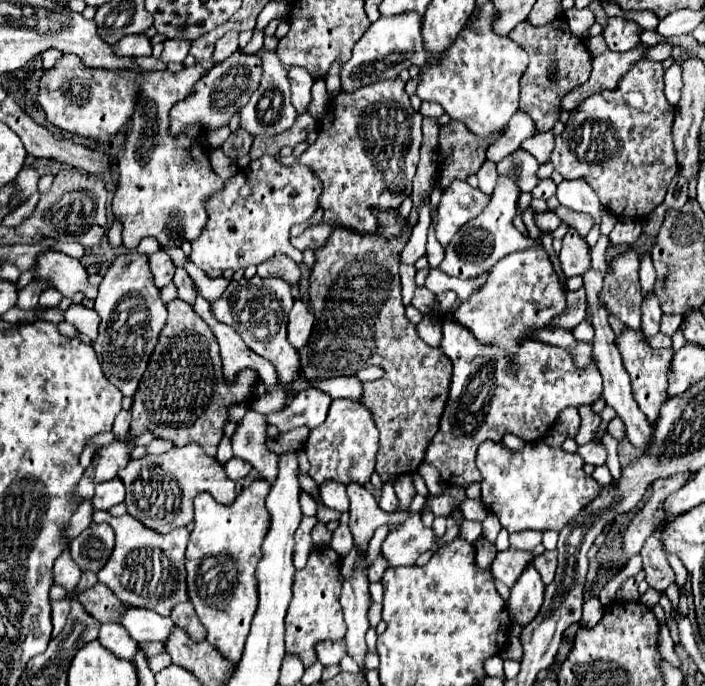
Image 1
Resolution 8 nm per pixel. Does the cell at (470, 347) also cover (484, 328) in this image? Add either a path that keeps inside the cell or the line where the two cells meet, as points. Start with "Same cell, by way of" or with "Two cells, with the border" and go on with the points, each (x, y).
Two cells, with the border (456, 320), (456, 322), (460, 323), (460, 326), (467, 327), (480, 342), (502, 347), (503, 350)

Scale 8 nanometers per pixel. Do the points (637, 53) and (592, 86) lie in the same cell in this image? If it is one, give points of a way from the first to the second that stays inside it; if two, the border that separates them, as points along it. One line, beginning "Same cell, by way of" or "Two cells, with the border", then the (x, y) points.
Same cell, by way of (615, 72)

